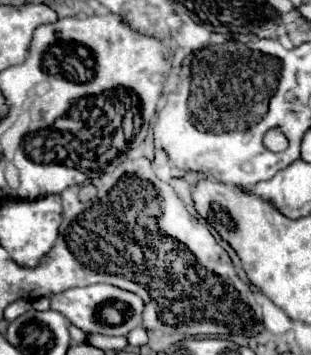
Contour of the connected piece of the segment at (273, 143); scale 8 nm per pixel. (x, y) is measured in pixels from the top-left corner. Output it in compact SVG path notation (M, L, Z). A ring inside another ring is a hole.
M272 129L264 135L264 145L270 149L270 151L284 151L288 147L288 139L286 135L280 131L280 129Z

